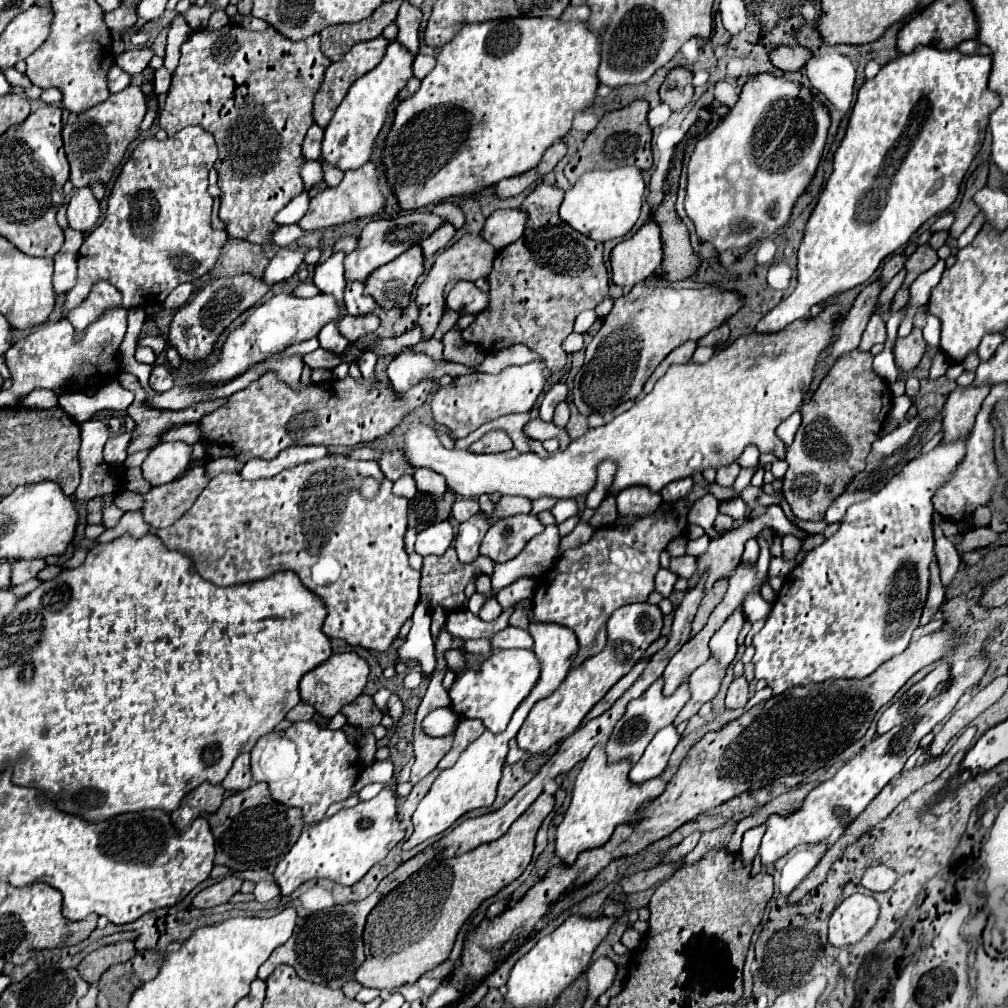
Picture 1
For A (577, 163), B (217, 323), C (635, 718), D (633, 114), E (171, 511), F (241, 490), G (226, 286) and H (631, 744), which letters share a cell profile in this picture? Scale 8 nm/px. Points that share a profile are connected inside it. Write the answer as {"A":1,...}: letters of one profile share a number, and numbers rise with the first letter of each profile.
{"A":1,"B":2,"C":3,"D":1,"E":4,"F":5,"G":2,"H":3}

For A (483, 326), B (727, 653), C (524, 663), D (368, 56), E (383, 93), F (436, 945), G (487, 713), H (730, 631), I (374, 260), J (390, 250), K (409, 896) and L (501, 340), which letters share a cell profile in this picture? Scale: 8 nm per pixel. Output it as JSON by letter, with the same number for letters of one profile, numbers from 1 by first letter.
{"A":1,"B":2,"C":3,"D":4,"E":5,"F":6,"G":3,"H":2,"I":7,"J":7,"K":6,"L":1}

